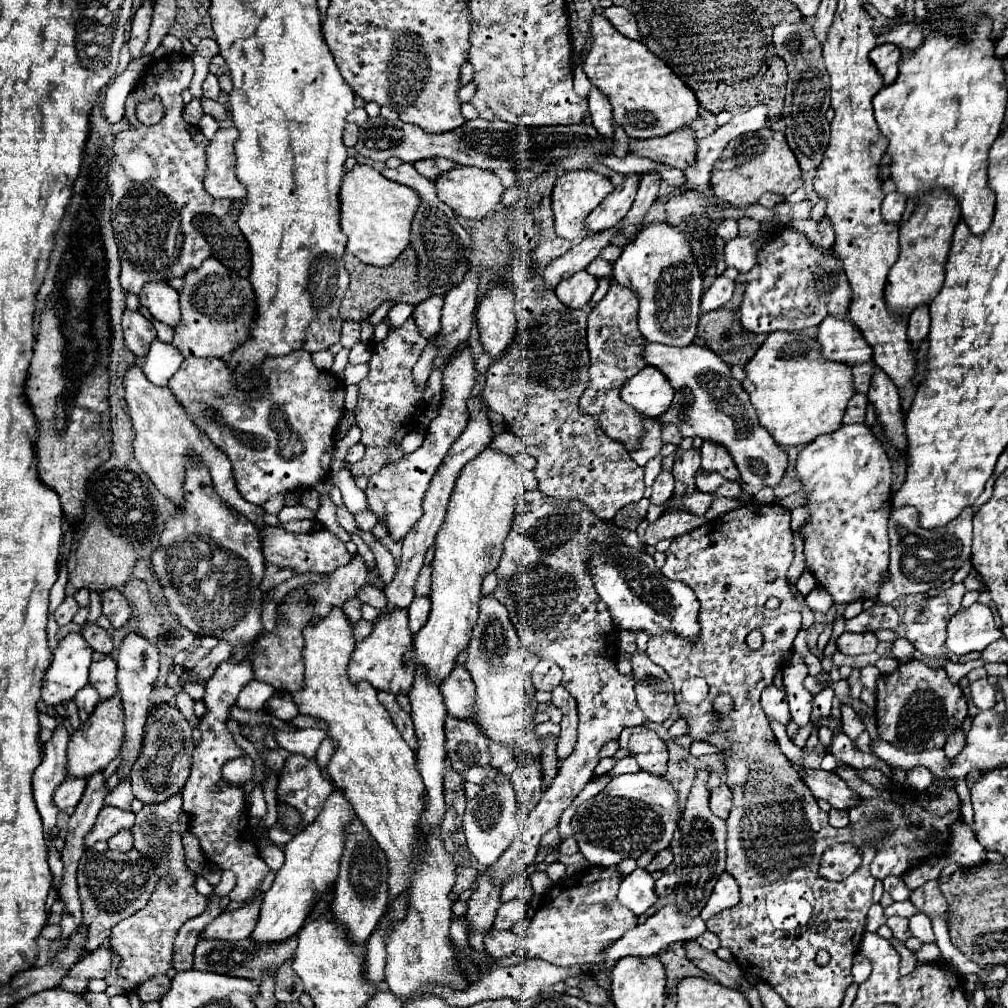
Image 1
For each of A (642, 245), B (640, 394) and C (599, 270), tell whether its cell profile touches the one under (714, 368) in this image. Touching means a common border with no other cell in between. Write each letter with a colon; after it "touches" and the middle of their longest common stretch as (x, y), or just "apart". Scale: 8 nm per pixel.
A: touches (670, 344)
B: touches (669, 383)
C: apart

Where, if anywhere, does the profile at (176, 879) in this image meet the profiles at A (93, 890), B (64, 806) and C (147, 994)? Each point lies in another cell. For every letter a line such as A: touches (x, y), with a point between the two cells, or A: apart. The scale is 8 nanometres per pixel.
A: touches (150, 893)
B: apart
C: touches (151, 977)

